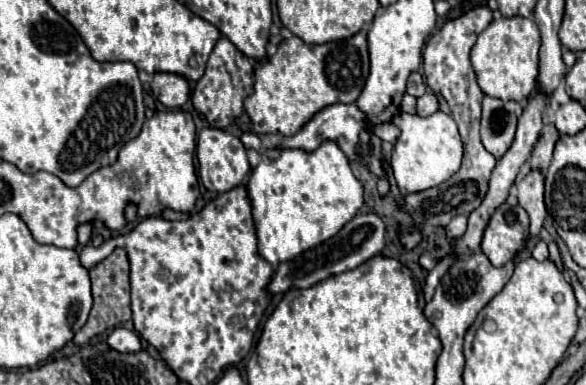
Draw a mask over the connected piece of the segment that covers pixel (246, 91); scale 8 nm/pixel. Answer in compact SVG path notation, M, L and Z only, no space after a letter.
M221 36L209 56L205 74L195 86L191 98L195 110L203 114L213 128L227 128L229 124L233 124L245 112L243 102L253 92L253 70L255 68L251 60L245 54L241 54L225 36Z

